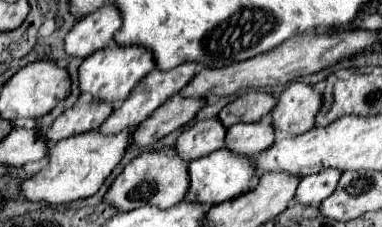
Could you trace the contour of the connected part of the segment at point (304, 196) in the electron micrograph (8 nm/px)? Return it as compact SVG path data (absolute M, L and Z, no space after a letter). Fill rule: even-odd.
M328 169L326 173L318 173L314 177L302 177L292 201L300 205L316 205L324 201L328 195L332 195L338 179L340 173L336 169Z

